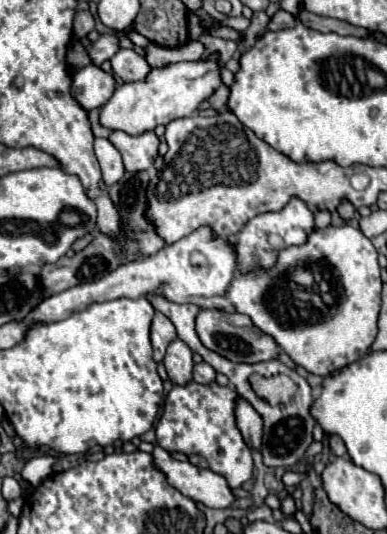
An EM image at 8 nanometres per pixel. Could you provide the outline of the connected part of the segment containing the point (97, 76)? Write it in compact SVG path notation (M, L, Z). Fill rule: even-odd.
M93 64L81 68L73 74L71 94L85 110L101 108L105 102L109 102L113 90L115 90L113 76Z

